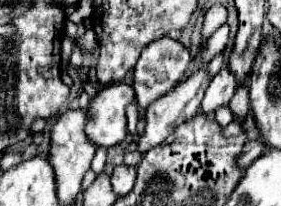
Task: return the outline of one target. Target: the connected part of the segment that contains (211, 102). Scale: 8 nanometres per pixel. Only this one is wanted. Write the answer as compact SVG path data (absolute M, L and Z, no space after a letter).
M224 65L218 75L210 81L208 89L206 89L206 95L202 99L202 111L204 113L212 113L214 109L230 103L234 91L236 91L236 77L234 73L230 73L230 67Z

